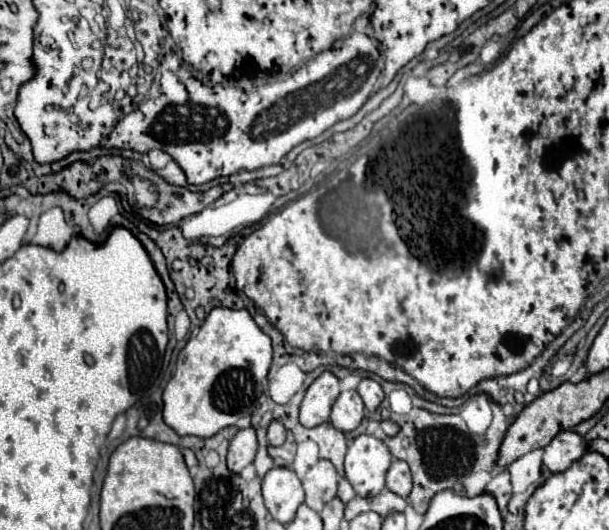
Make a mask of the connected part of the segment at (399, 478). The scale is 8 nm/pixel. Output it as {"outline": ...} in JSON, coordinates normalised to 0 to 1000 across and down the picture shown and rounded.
{"outline":[[[649,866],[635,889],[635,923],[652,930],[655,938],[668,938],[675,926],[675,892],[665,870]]]}

